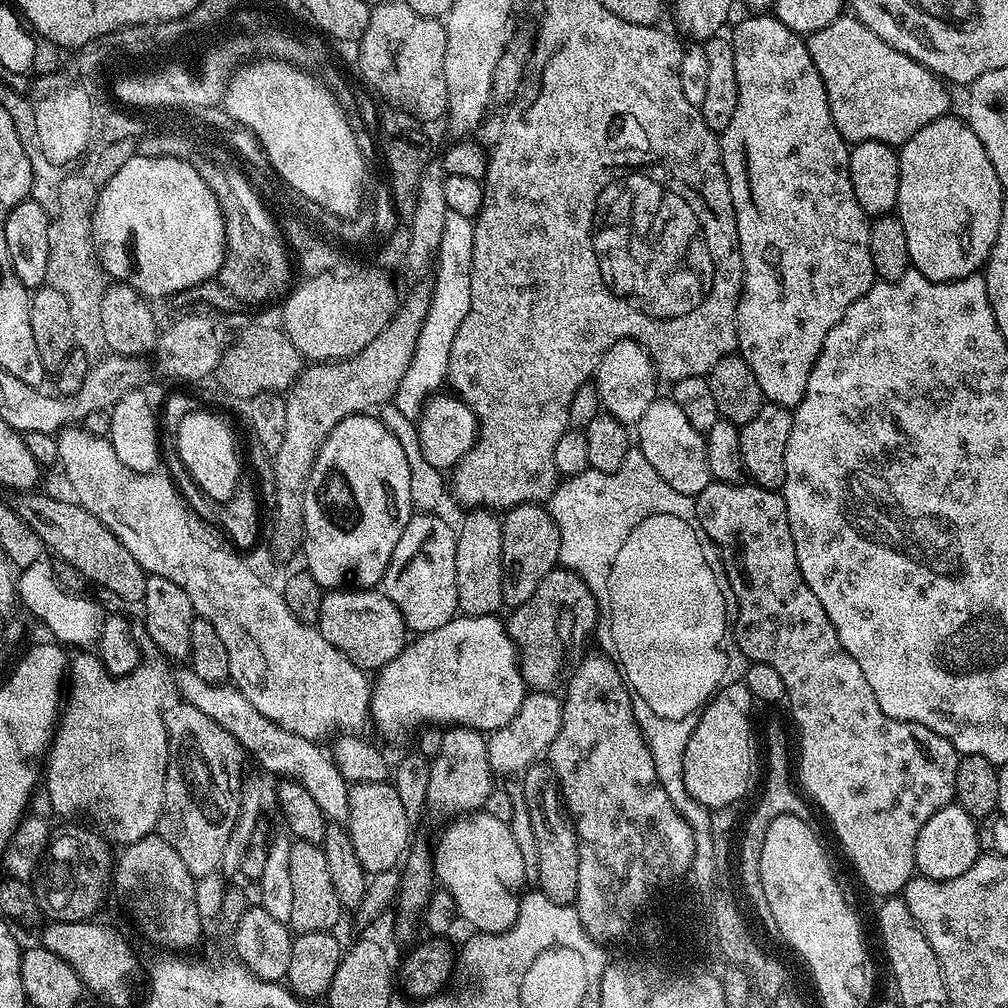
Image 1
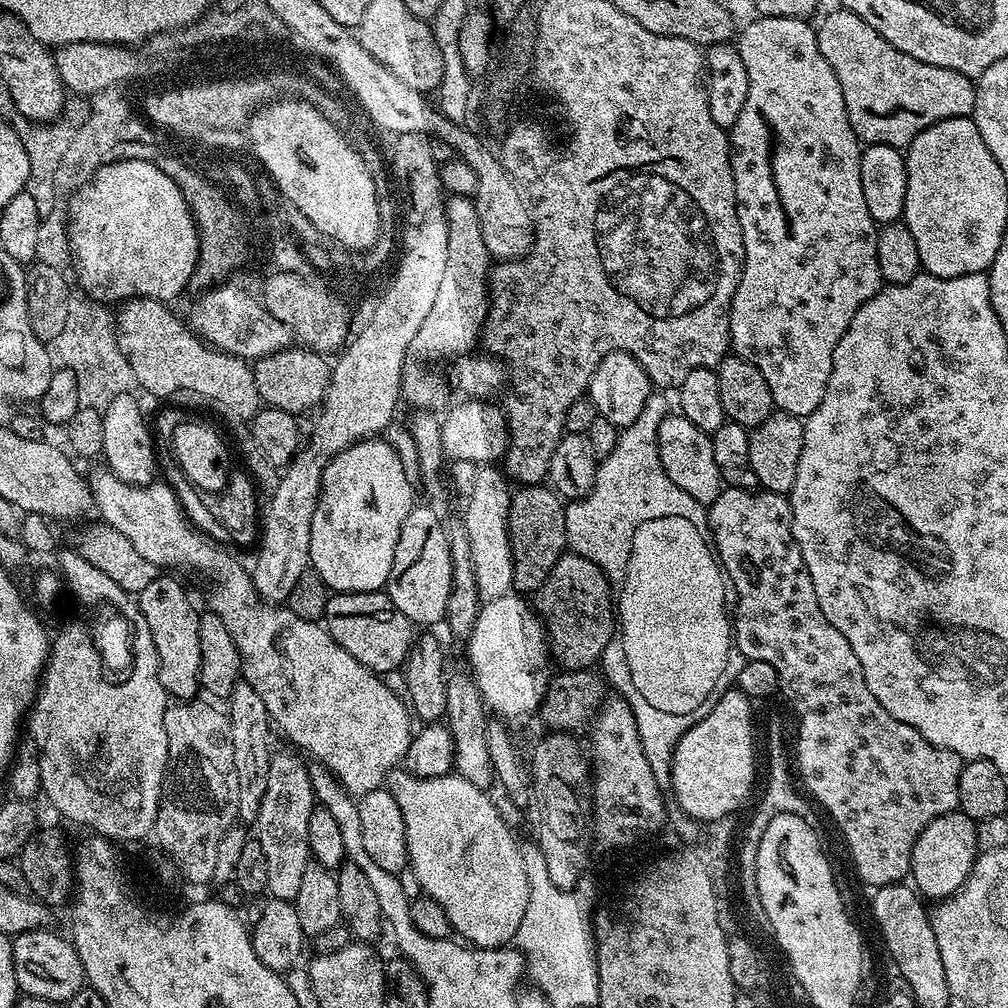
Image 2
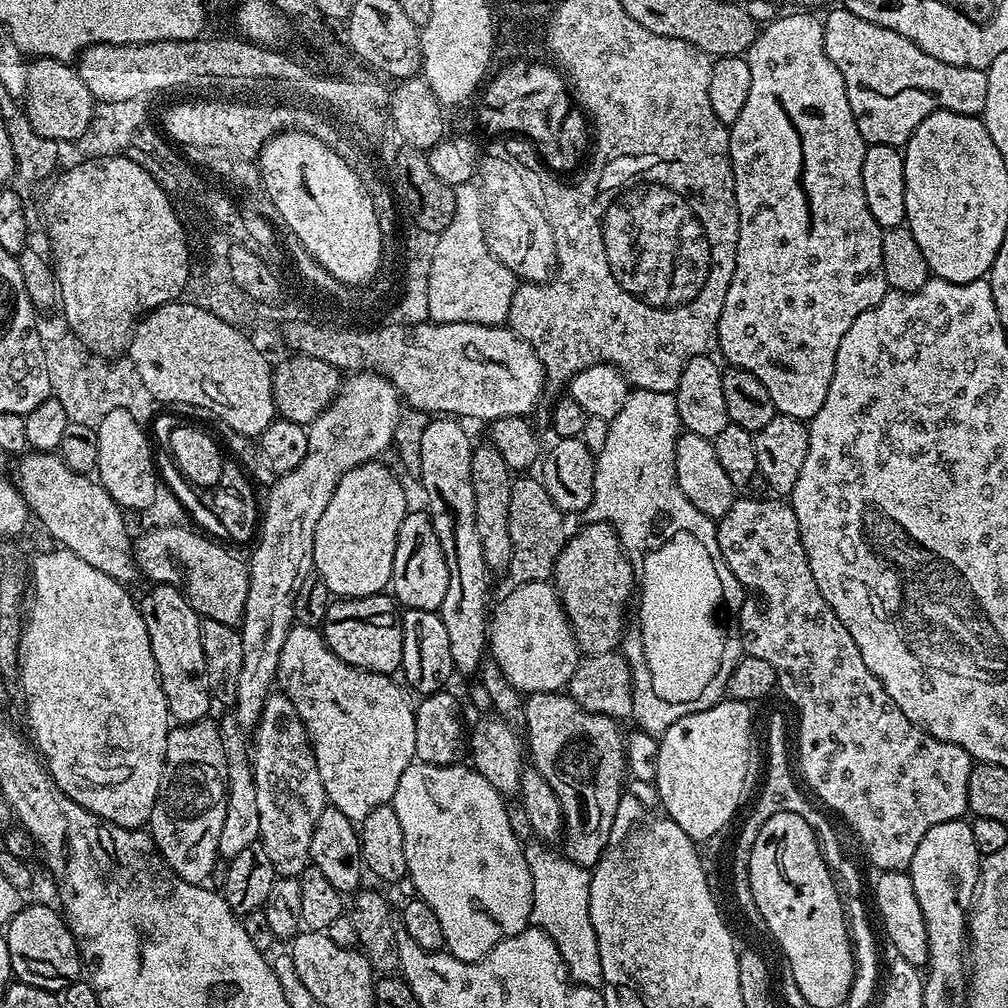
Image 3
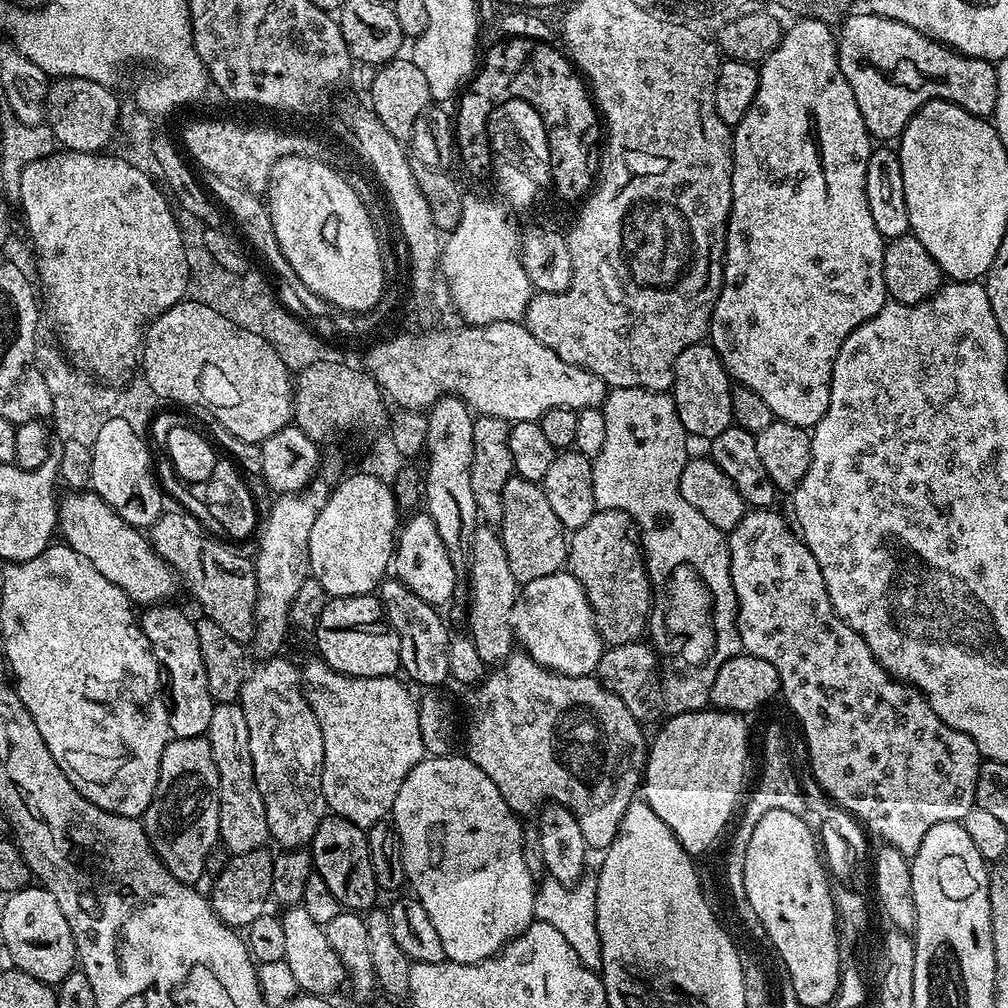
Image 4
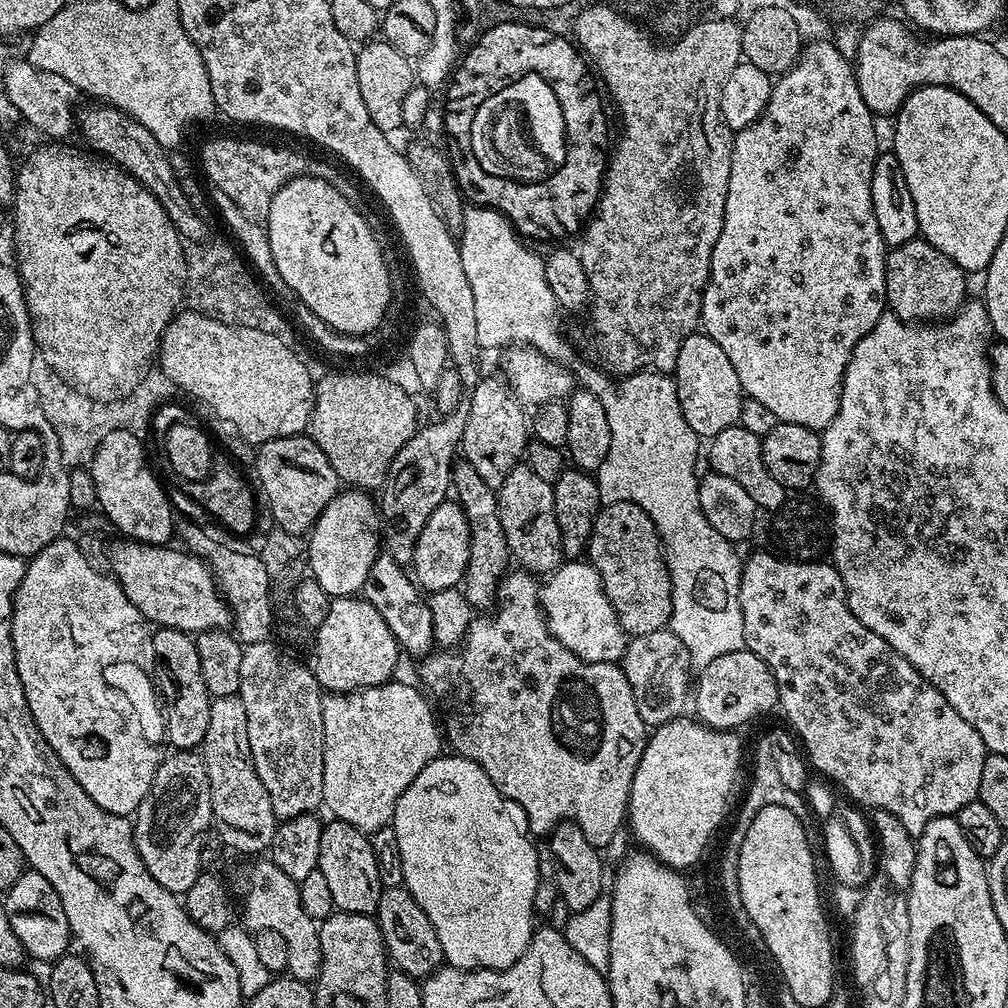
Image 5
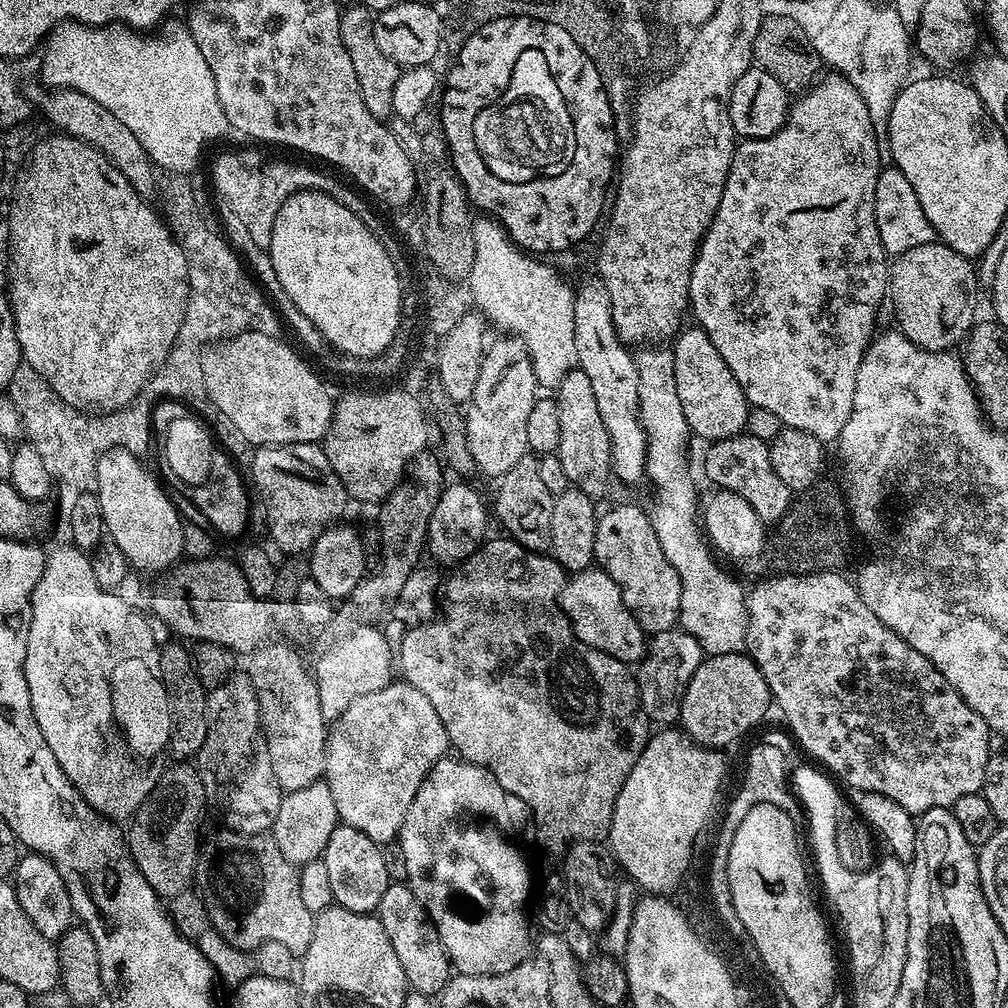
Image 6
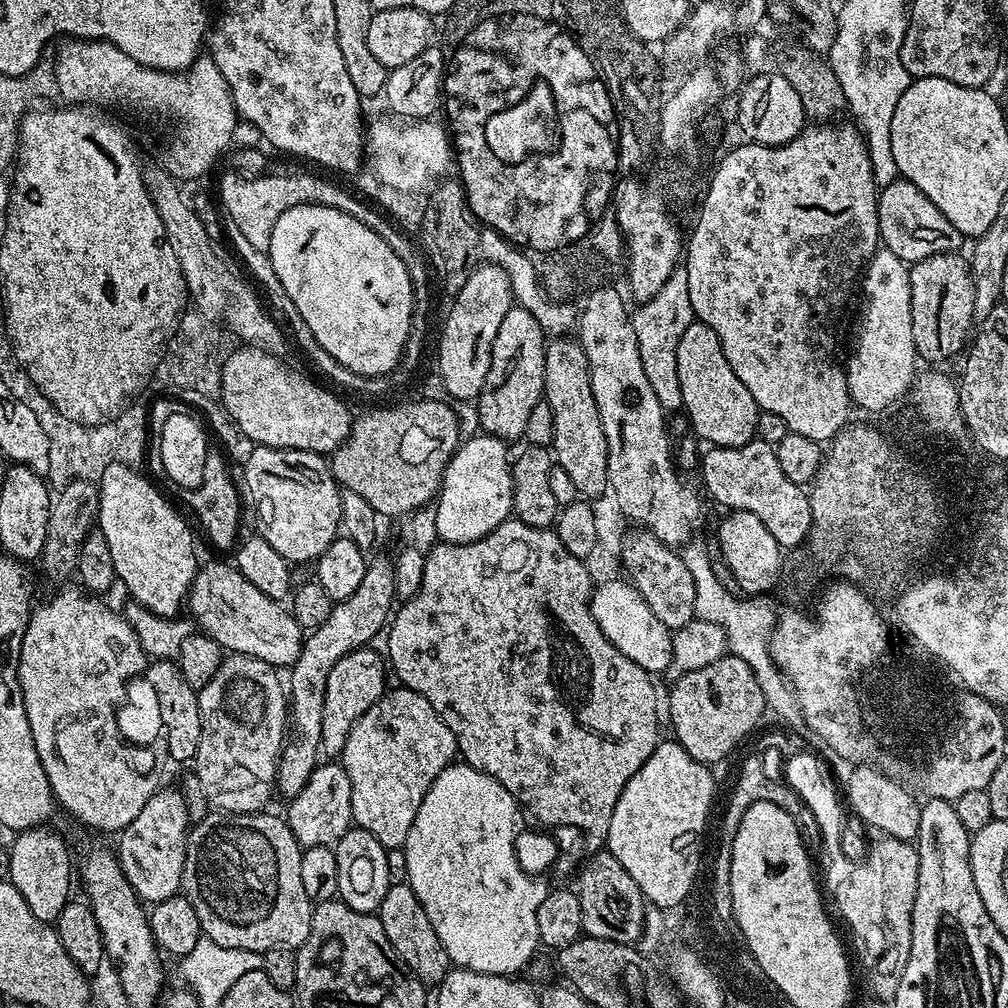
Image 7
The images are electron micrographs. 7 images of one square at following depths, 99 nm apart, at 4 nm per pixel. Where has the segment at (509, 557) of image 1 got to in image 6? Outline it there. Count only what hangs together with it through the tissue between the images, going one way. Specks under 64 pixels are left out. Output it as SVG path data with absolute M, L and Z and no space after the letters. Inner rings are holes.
M529 454L518 458L506 474L499 477L500 489L496 492L496 508L494 504L494 516L504 523L504 528L511 539L517 540L523 548L532 552L544 552L552 543L552 501L550 490L542 482L538 466L540 456Z

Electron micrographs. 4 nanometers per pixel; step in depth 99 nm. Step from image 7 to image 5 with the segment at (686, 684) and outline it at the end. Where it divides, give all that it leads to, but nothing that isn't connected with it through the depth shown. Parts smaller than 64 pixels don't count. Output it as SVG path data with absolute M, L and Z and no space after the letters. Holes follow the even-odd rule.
M747 650L722 654L722 658L714 658L714 662L703 665L694 684L695 715L709 728L740 730L743 724L758 719L763 712L770 711L772 707L775 709L779 698L770 666Z

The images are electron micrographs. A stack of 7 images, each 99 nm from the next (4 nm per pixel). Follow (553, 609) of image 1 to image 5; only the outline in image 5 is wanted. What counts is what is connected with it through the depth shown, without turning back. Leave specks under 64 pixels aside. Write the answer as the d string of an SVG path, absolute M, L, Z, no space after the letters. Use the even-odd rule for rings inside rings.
M628 500L603 505L596 515L592 533L588 535L586 560L594 566L594 570L598 570L606 598L610 598L610 606L614 606L614 614L629 637L654 634L654 630L669 627L672 618L672 576L668 572L660 537L646 510Z

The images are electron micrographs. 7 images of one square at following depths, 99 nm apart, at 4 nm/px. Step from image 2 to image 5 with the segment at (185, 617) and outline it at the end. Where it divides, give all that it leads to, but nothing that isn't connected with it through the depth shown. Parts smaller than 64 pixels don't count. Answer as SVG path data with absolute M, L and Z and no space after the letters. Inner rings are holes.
M161 627L151 633L151 638L151 655L160 659L161 666L168 671L168 676L176 687L176 693L173 694L172 701L166 704L166 711L163 713L167 743L172 743L171 747L176 750L199 749L206 738L206 726L210 726L210 697L202 678L202 662L198 662L196 641L187 632Z

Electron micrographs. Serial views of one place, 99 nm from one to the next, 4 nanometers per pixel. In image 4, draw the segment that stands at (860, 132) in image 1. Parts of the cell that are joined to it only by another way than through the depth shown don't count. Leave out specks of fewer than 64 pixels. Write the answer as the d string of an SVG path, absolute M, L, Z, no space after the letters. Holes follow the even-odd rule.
M867 10L855 12L844 16L839 25L836 60L840 63L842 74L846 74L846 82L850 82L850 90L854 90L854 102L858 102L858 110L862 110L868 133L877 141L895 141L904 133L904 128L915 112L931 100L949 100L951 104L962 106L962 110L975 116L988 118L995 113L998 78L993 61L970 58L960 52L953 52L946 45L914 30L914 26L894 22L885 16L876 16Z

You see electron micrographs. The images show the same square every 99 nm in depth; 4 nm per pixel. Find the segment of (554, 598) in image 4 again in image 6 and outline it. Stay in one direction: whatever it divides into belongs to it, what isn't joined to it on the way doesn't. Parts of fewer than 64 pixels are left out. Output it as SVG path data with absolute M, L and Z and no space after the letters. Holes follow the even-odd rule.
M599 566L575 573L560 592L560 605L582 642L632 666L644 659L646 633L628 609L627 599L610 574Z

